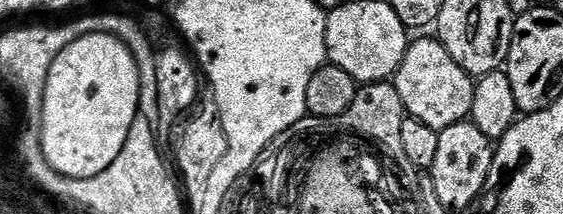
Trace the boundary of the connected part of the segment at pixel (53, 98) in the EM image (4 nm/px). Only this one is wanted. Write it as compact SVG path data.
M97 32L77 38L77 42L61 50L43 88L43 156L51 169L70 180L93 178L121 154L121 146L125 146L125 138L129 138L129 130L138 115L139 71L125 42Z

